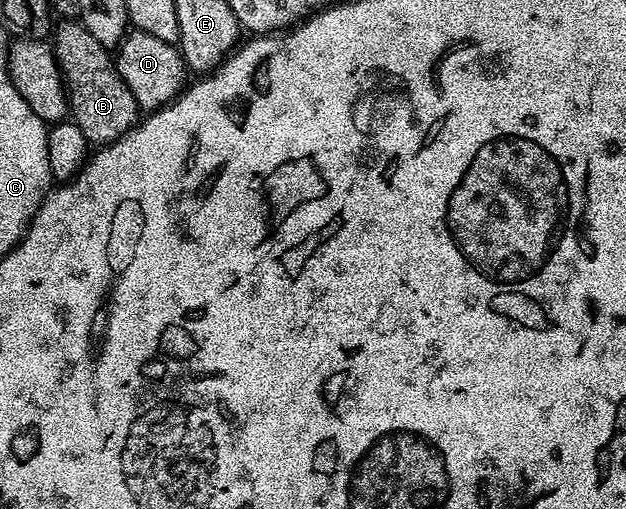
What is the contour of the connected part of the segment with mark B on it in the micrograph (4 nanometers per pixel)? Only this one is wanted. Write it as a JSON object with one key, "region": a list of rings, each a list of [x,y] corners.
{"region":[[[73,18],[61,22],[58,28],[56,25],[51,36],[51,47],[57,65],[61,67],[63,73],[63,83],[69,98],[68,115],[73,123],[79,126],[83,138],[87,138],[90,145],[104,146],[113,144],[123,134],[130,132],[134,124],[138,123],[139,109],[131,90],[127,90],[127,82],[123,82],[123,78],[119,74],[110,49],[105,48],[99,42],[95,42],[95,38],[91,38],[91,34],[87,34],[84,26]]]}

